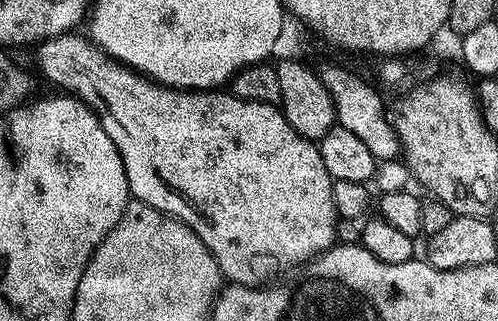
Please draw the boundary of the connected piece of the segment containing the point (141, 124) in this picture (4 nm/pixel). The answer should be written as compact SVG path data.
M69 33L44 40L39 44L35 57L39 74L44 74L56 86L56 89L83 101L100 118L102 129L106 129L106 137L110 137L114 149L118 149L118 153L122 157L131 198L159 211L164 211L168 215L175 215L181 223L187 225L202 241L202 245L206 245L210 249L214 261L220 266L221 276L229 284L241 287L260 287L267 284L264 282L274 278L279 271L288 271L291 267L298 266L299 263L307 264L316 256L323 255L329 247L337 242L338 216L335 199L332 196L334 181L330 177L330 173L326 173L326 165L322 165L322 153L319 146L313 140L299 135L290 125L290 121L286 121L283 111L277 104L246 101L224 89L191 91L165 86L155 79L125 66L124 63L117 62L97 43L93 43L91 38L84 36L83 39L80 33Z

